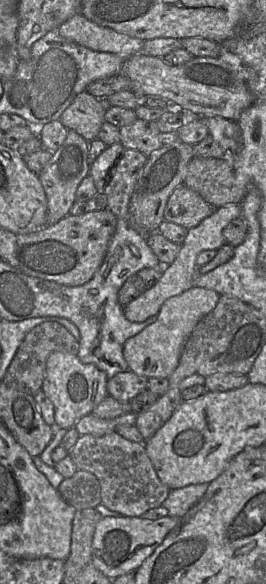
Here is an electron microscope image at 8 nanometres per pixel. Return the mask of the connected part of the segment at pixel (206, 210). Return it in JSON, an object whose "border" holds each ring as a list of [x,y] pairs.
{"border":[[[182,184],[170,195],[164,210],[164,219],[189,230],[198,226],[215,209],[197,192]]]}

